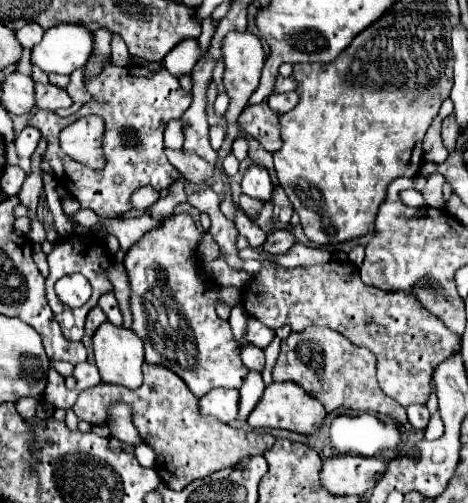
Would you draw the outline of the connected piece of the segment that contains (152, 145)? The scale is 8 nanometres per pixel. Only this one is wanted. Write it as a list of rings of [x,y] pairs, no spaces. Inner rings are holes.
[[[107,65],[101,75],[87,81],[87,91],[93,95],[75,115],[63,119],[51,111],[37,111],[31,115],[29,125],[37,127],[41,135],[49,141],[43,161],[47,161],[61,185],[69,187],[69,195],[81,203],[83,209],[95,211],[103,219],[115,219],[131,211],[131,195],[135,189],[151,185],[157,191],[173,185],[179,179],[177,169],[167,161],[163,147],[163,131],[167,121],[179,119],[185,109],[191,105],[191,93],[183,91],[177,77],[165,69],[159,73],[149,73],[143,67],[115,67]],[[83,115],[99,115],[105,121],[105,143],[103,151],[107,155],[107,165],[103,171],[93,171],[85,165],[79,165],[69,155],[61,151],[59,145],[53,145],[59,139],[63,127],[71,125]]]

